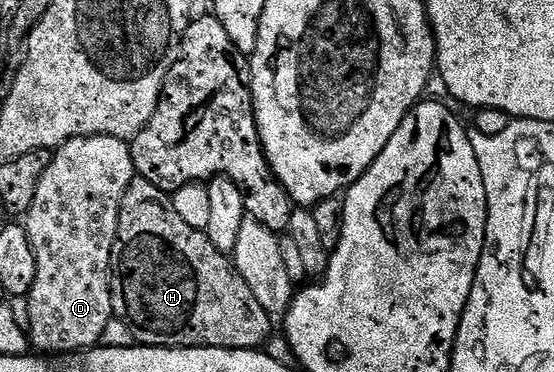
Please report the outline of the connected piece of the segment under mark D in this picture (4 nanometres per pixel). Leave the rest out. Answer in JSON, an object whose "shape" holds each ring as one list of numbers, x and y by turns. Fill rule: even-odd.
{"shape":[[105,134,64,142,54,152,48,170,44,170,40,186,36,186,36,198,32,198,32,206,24,217,28,242,32,242,32,254,36,254,36,282,32,282,28,297,28,335,39,353,73,354,89,350,101,341,104,326,115,319,110,285,112,250,118,237,122,199,135,178,129,143]]}

